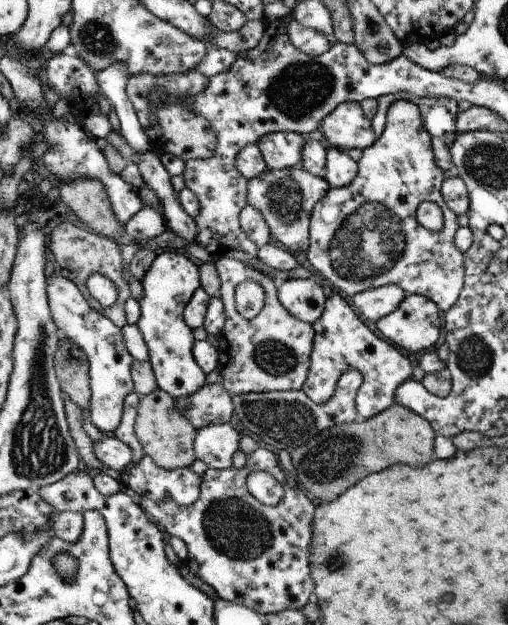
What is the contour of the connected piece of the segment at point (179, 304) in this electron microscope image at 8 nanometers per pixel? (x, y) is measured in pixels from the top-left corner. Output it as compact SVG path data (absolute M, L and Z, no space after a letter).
M173 250L158 251L147 274L140 282L143 298L140 318L136 325L148 348L148 361L152 364L158 387L174 399L189 397L205 386L207 372L194 357L194 330L186 322L185 308L199 289L199 268Z

